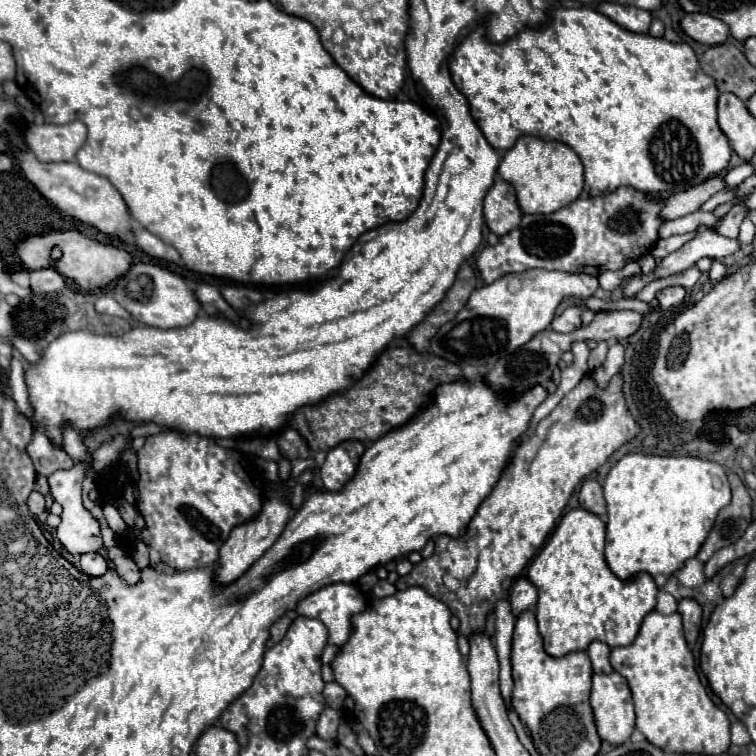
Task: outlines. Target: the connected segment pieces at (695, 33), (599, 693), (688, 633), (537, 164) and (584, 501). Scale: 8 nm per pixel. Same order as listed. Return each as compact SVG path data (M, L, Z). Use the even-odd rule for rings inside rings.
M687 13L681 19L681 27L693 41L705 45L719 45L725 43L725 39L729 37L729 27L723 21L705 13Z
M617 671L593 675L591 707L599 737L611 745L623 745L635 729L633 699L627 679Z
M681 599L679 601L679 613L683 617L683 627L685 627L685 637L693 645L701 633L701 623L703 623L703 609L695 599Z
M529 135L519 137L519 141L505 151L499 175L503 181L513 185L523 213L553 213L555 209L575 201L583 191L583 165L577 153L569 145Z
M585 479L583 481L583 485L579 489L579 503L581 503L583 509L587 509L587 511L591 511L591 513L595 513L599 517L607 515L603 489L595 479Z

